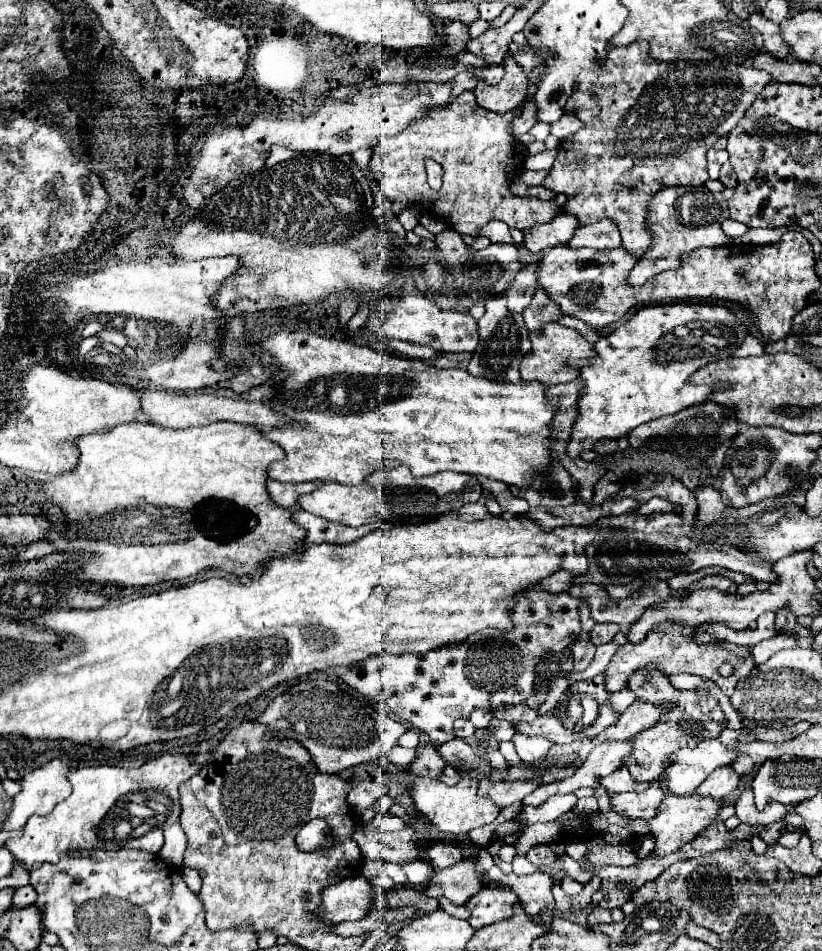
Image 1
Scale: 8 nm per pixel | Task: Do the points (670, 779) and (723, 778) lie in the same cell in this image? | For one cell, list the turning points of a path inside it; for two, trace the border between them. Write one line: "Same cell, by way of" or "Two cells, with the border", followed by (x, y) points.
Two cells, with the border (695, 794), (695, 790), (698, 788), (698, 785), (701, 785), (710, 776), (710, 773), (713, 773), (716, 769), (729, 766)

